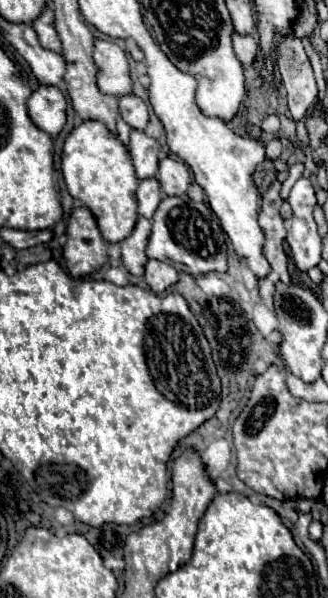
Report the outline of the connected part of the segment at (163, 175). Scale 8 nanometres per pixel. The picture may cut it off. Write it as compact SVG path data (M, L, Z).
M169 156L159 162L159 170L157 170L155 178L159 180L161 190L167 192L167 196L185 194L189 182L191 182L187 166L181 160L173 160Z

